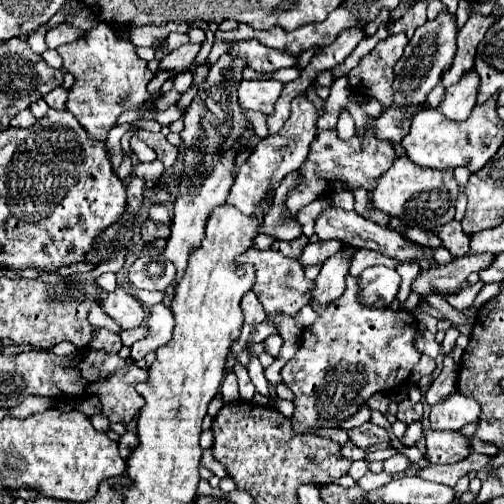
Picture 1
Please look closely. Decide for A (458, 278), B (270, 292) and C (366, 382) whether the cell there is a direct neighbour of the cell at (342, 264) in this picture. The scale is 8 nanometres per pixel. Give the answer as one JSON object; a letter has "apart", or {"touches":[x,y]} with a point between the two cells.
{"A":"apart","B":{"touches":[312,289]},"C":{"touches":[335,298]}}

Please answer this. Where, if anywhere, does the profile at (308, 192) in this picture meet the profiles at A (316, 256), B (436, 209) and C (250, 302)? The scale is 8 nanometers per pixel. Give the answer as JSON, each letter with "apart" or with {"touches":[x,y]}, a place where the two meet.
{"A":"apart","B":{"touches":[381,174]},"C":"apart"}

